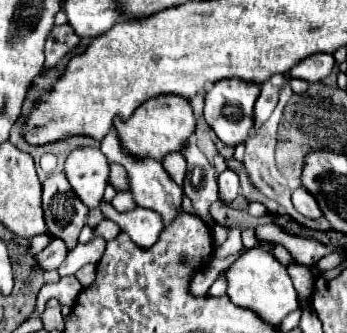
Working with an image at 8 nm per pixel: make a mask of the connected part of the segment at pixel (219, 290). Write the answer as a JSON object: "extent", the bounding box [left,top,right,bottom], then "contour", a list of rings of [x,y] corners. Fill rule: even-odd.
{"extent":[208,272,226,296],"contour":[[[226,272],[218,274],[216,282],[208,290],[208,296],[226,296],[226,278],[224,276],[226,276]]]}

